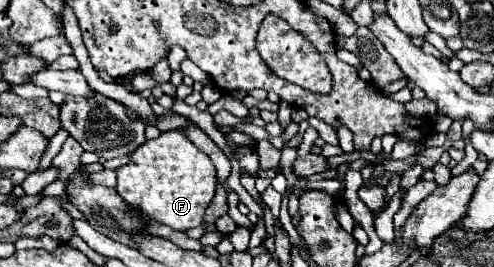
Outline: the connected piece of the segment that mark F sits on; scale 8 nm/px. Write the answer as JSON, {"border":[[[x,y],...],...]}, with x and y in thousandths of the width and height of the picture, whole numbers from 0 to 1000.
{"border":[[[360,487],[332,494],[320,517],[291,532],[235,652],[235,712],[271,787],[364,869],[405,846],[413,794],[433,742],[437,629],[429,599]]]}

